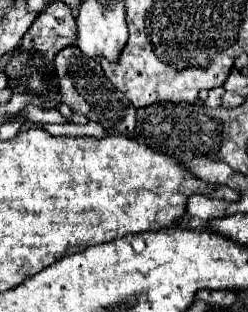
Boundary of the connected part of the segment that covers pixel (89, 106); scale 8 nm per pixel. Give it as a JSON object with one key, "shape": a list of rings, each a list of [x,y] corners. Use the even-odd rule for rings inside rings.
{"shape":[[[68,46],[56,54],[54,60],[58,86],[62,94],[62,102],[72,108],[76,114],[84,114],[88,120],[104,126],[106,134],[124,134],[130,136],[136,126],[136,108],[128,102],[128,98],[117,90],[108,78],[104,76],[102,66],[84,56],[76,46]]]}

